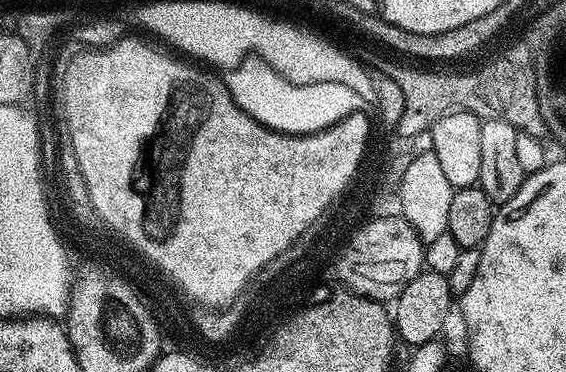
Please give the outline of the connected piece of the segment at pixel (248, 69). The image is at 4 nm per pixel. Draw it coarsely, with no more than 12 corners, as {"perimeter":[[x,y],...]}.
{"perimeter":[[247,58],[223,79],[264,128],[323,131],[323,106],[297,106],[292,83]]}

